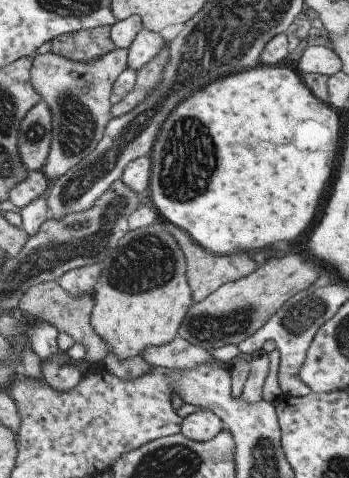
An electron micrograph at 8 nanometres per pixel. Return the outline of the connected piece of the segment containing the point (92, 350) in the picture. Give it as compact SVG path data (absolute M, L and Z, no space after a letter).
M46 280L46 282L34 284L32 288L28 288L26 292L23 292L17 309L30 319L55 324L60 332L70 335L76 343L82 343L87 349L84 360L92 365L95 362L104 362L105 358L111 353L110 343L96 332L92 323L97 292L98 288L94 288L94 291L74 296L58 281Z

